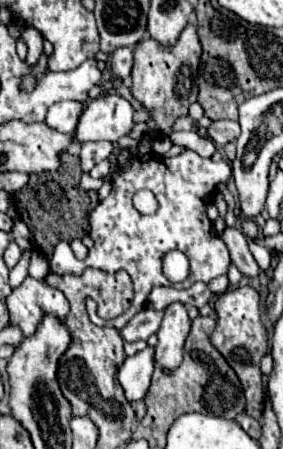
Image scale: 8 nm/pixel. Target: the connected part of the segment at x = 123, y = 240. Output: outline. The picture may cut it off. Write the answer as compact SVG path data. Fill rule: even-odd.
M186 151L178 157L160 157L156 153L148 153L144 157L134 157L126 169L120 173L114 173L112 177L112 191L106 199L102 199L94 211L88 213L92 231L90 237L94 241L94 247L88 251L88 257L84 261L78 261L74 257L70 243L61 241L54 249L54 255L50 259L50 271L66 275L80 275L84 269L94 267L106 273L116 273L118 269L128 271L134 283L134 299L132 307L122 313L116 319L104 321L96 315L96 303L90 297L86 299L85 306L90 315L90 321L94 325L106 325L106 327L116 327L118 331L128 325L128 321L146 307L148 295L156 285L172 285L164 273L162 273L162 257L172 251L184 251L190 259L190 277L174 285L178 289L186 289L196 281L208 283L210 279L218 275L226 275L228 265L230 265L230 255L226 243L218 235L214 235L212 223L206 215L206 205L212 201L216 193L216 183L228 181L230 179L230 165L228 161L212 161L212 159L202 159L194 151ZM138 187L150 189L160 207L154 215L142 215L134 209L132 205L132 195Z

